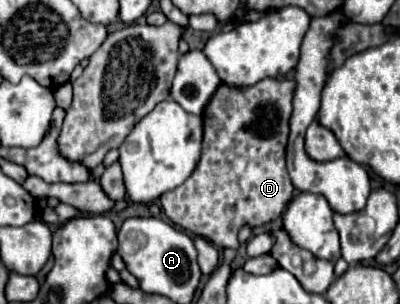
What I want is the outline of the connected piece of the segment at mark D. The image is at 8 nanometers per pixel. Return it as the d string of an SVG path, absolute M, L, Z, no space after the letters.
M264 78L254 86L230 86L224 82L220 84L202 114L204 140L196 170L184 184L160 196L164 214L176 226L206 238L216 248L238 248L238 232L242 226L260 228L284 214L288 202L294 196L294 186L286 172L286 142L290 134L294 92L296 80L278 78Z

